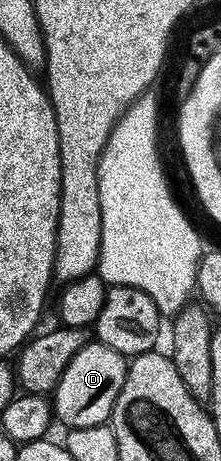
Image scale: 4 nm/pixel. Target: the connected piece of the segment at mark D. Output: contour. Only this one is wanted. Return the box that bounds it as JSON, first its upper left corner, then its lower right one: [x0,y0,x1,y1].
[50,340,129,430]

